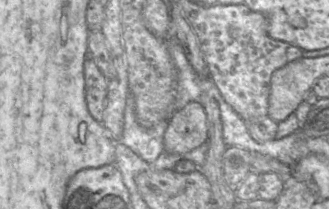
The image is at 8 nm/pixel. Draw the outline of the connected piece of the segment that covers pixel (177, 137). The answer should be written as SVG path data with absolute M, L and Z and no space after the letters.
M189 102L175 110L163 138L164 152L182 154L207 142L208 123L205 109L199 102Z

